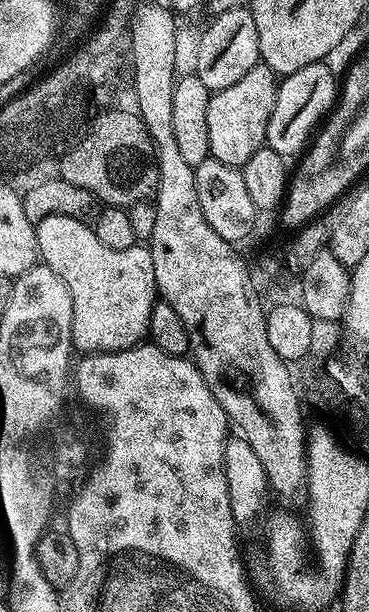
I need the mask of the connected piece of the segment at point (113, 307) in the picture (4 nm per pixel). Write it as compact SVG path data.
M50 215L36 223L37 228L37 244L39 247L39 258L44 265L52 267L61 279L67 284L71 292L71 304L73 305L73 342L80 345L84 352L112 352L115 350L130 350L133 346L142 345L150 337L150 326L152 324L153 305L159 300L157 292L157 281L155 280L155 264L151 252L144 245L138 244L127 248L126 250L116 250L115 248L107 248L107 244L103 244L99 240L99 236L93 231L92 225L88 222L82 222L79 219L73 219L67 215Z

